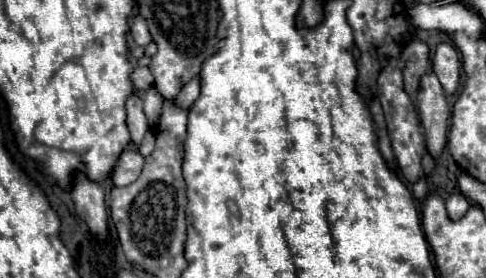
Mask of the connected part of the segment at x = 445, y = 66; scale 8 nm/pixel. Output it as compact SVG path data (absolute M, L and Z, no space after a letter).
M439 44L433 54L433 70L445 92L453 92L459 86L459 56L453 44Z

